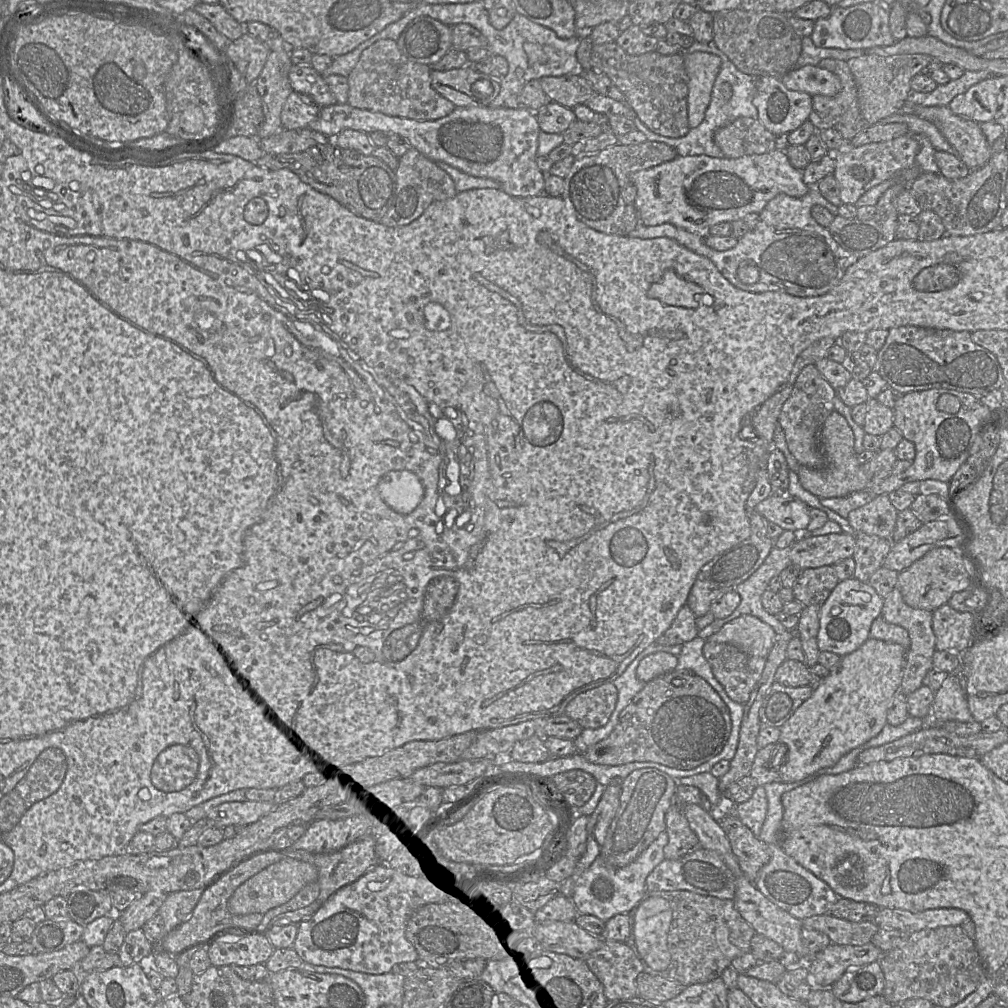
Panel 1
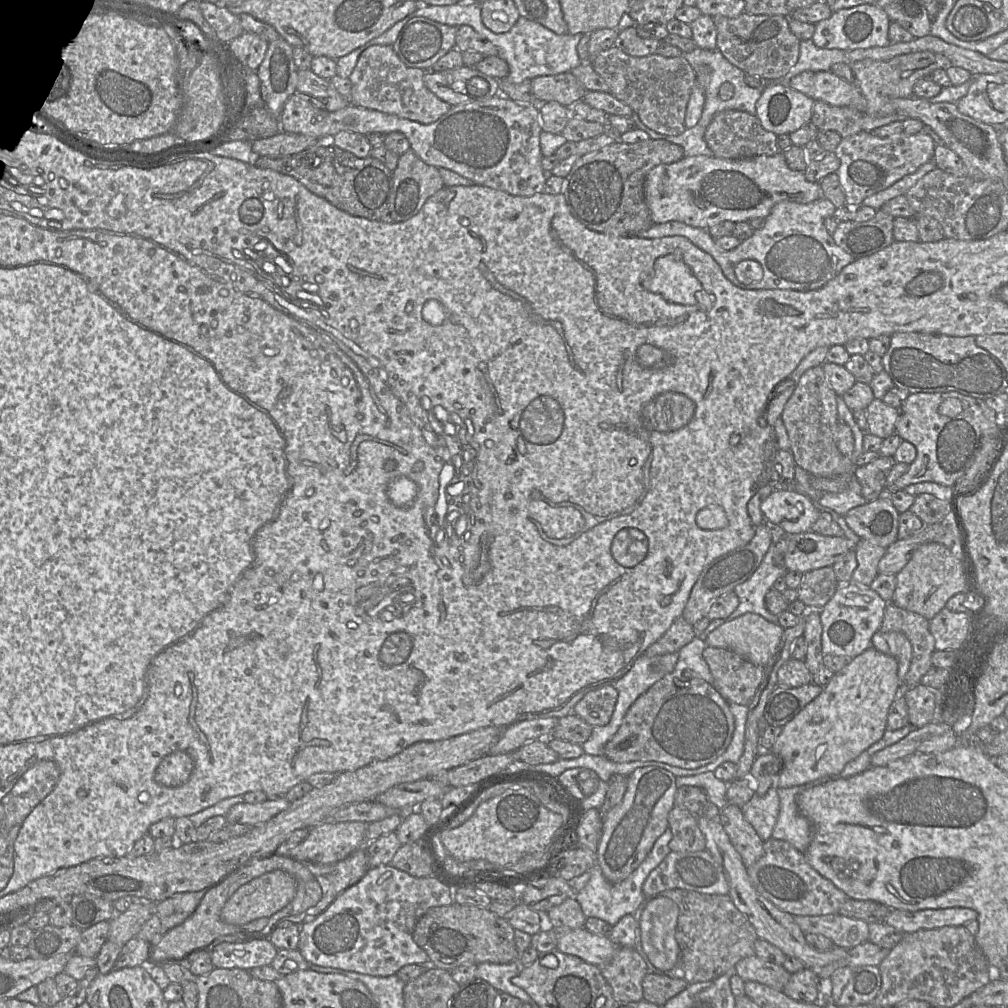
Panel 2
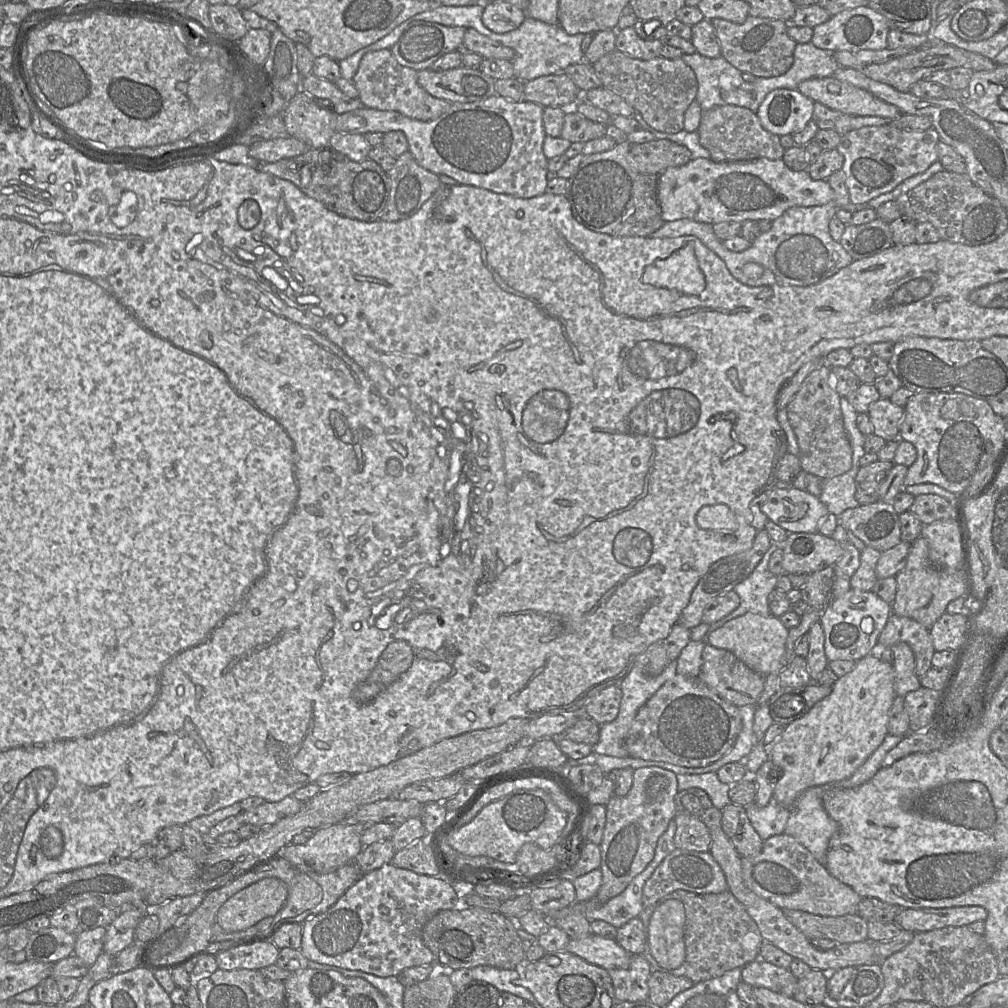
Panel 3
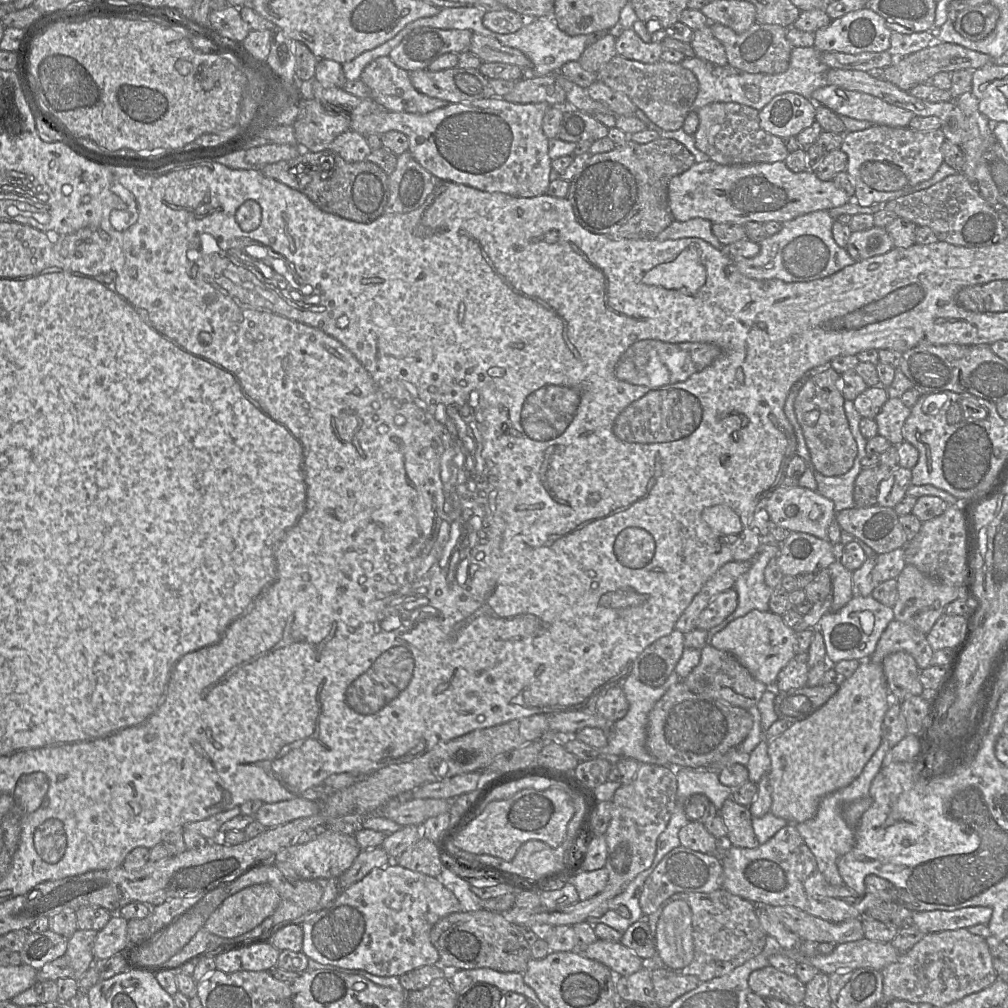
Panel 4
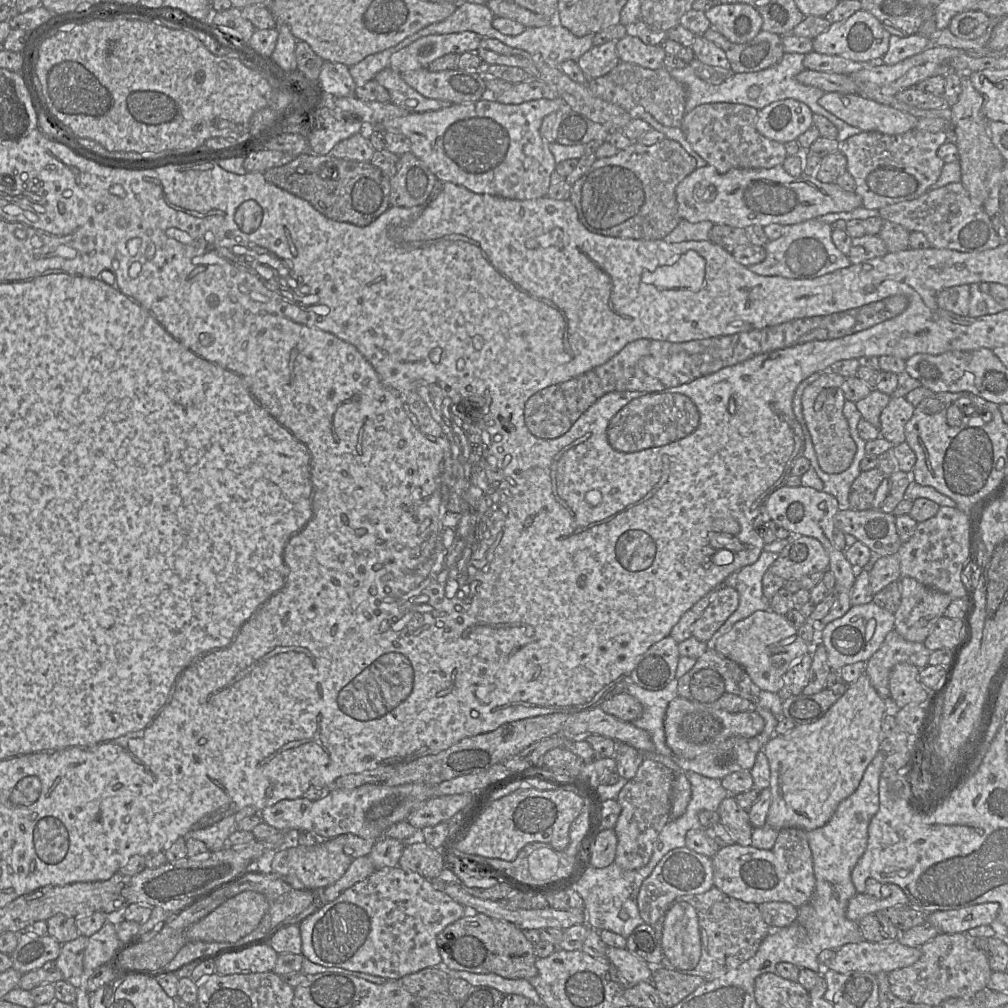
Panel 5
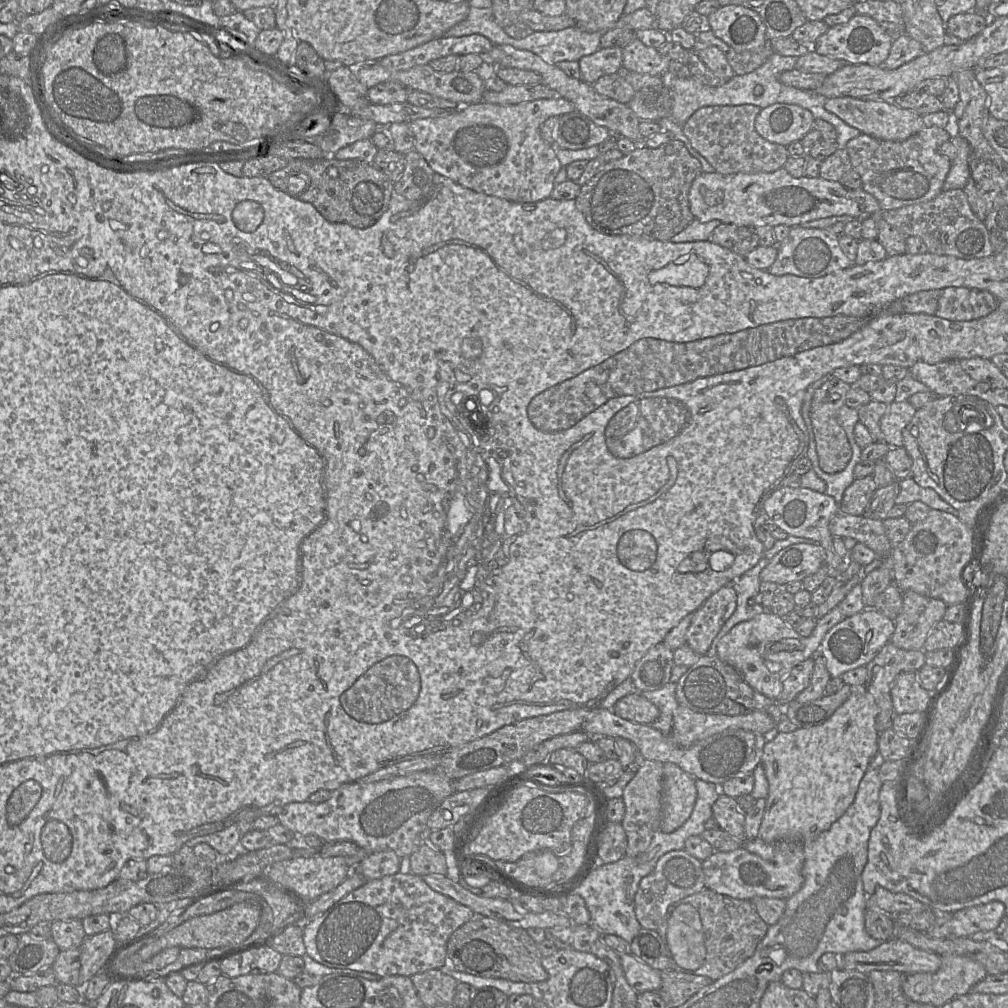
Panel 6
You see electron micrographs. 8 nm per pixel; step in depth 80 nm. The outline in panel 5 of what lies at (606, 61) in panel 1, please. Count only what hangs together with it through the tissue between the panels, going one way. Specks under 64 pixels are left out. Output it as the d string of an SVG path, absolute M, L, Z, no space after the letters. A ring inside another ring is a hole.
M620 60L607 75L632 95L639 111L649 113L664 126L680 128L685 116L687 91L664 66L658 69L649 69Z

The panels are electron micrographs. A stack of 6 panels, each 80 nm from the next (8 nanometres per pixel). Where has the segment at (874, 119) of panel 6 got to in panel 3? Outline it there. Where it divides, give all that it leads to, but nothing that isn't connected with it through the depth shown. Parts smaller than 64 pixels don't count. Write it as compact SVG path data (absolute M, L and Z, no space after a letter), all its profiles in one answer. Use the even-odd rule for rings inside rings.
M834 76L804 80L798 85L797 89L803 95L813 100L814 103L820 102L830 109L840 111L850 116L880 116L892 121L902 115L896 106L882 101L866 90L842 82Z

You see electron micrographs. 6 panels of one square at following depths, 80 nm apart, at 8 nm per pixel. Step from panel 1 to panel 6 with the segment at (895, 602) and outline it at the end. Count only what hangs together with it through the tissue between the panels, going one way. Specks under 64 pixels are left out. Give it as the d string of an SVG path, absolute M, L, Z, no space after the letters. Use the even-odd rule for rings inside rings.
M889 641L866 665L865 689L877 705L876 728L879 734L892 727L896 714L891 697L893 681L901 672L918 672L926 665L925 655L923 649L904 650Z

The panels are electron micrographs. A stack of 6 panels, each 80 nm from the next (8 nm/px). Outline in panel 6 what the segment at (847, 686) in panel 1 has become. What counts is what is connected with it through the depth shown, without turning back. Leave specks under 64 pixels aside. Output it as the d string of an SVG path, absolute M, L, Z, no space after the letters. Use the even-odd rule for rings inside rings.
M852 686L848 699L823 724L778 733L765 743L762 762L769 783L764 817L758 837L766 843L801 841L810 843L838 820L853 803L861 779L878 752L877 705L864 686Z

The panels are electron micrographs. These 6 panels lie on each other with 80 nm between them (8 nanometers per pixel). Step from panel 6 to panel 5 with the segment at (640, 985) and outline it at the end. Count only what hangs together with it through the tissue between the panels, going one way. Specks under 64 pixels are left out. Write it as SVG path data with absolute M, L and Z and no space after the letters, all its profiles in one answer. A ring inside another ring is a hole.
M607 948L607 960L617 970L623 983L633 986L640 982L651 981L653 966L639 958L627 948Z

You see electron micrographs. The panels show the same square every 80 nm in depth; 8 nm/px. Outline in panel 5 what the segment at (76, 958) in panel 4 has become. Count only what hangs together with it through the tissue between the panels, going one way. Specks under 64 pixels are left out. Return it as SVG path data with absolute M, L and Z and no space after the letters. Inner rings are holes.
M79 935L76 939L62 944L56 964L63 974L63 980L78 988L83 982L84 954L89 937Z

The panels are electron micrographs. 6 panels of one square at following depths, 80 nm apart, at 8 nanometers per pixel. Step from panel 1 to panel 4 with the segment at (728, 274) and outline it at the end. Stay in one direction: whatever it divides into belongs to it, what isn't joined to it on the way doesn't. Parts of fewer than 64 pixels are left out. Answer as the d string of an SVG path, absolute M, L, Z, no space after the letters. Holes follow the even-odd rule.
M829 211L811 212L782 223L780 231L760 243L759 253L752 258L732 257L737 269L755 280L777 279L787 283L810 282L829 277L856 261L835 242ZM694 218L687 221L674 220L656 238L659 241L677 240L682 238L700 238L714 248L725 249L712 232L712 222L702 218Z

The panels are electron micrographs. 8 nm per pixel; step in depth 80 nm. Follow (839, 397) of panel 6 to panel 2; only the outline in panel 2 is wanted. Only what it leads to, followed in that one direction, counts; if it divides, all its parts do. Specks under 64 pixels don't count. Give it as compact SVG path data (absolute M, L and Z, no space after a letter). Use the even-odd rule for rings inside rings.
M822 365L812 367L802 374L780 418L788 434L789 451L795 464L810 476L828 478L854 472L853 462L841 454L835 442L839 421L837 394L826 380Z

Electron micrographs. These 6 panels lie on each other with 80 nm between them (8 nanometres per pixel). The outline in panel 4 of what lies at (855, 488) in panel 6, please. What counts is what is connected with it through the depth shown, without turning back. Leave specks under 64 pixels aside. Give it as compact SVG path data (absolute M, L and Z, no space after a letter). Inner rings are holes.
M880 463L862 468L854 482L853 497L856 505L855 508L877 505L879 485L892 472L893 469Z

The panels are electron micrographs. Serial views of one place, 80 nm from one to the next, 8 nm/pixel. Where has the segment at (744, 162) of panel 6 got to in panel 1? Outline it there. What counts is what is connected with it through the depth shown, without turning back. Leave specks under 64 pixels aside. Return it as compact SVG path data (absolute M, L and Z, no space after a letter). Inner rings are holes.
M758 113L757 118L748 118L748 117L740 117L735 121L727 124L716 130L714 133L713 139L715 144L720 148L723 152L723 158L740 158L747 155L754 155L754 154L763 154L767 152L773 151L775 148L775 135L768 131L758 120Z

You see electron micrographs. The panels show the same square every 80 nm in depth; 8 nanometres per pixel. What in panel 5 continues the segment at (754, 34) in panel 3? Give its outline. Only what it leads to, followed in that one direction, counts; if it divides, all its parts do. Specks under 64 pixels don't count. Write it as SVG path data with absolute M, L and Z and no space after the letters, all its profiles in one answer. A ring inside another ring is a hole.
M711 26L702 35L725 52L733 73L750 73L769 68L785 54L782 36L765 30L742 44L730 42Z

